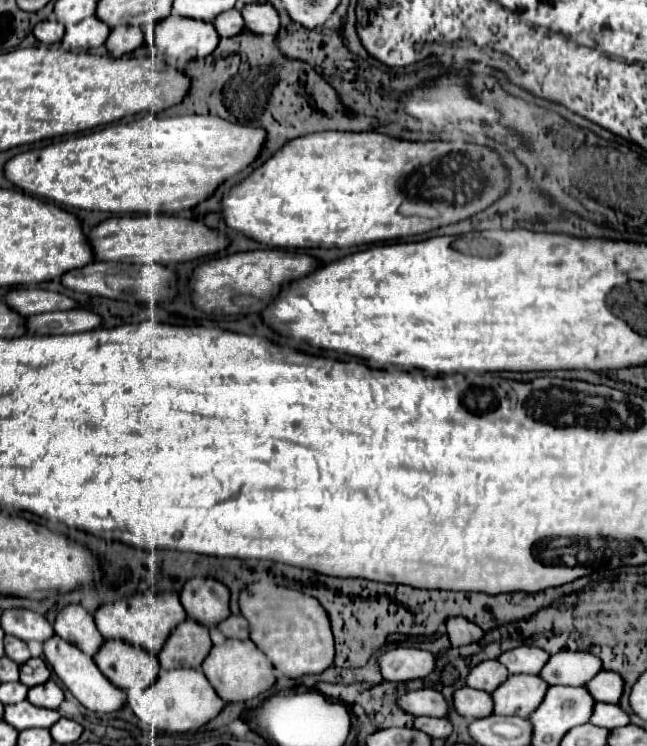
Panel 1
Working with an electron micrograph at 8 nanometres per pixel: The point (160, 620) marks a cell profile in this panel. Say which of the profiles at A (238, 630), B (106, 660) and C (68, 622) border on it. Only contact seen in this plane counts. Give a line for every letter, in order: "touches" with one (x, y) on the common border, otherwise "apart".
A: apart
B: touches (133, 644)
C: touches (96, 626)

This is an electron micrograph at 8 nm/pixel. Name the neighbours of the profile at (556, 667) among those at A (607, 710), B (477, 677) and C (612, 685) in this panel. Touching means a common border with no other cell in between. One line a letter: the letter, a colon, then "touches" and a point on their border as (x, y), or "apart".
A: apart
B: apart
C: touches (592, 677)

